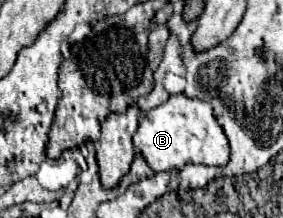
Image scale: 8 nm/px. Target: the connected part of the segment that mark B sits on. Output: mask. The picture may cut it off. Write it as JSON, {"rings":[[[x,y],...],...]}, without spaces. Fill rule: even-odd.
{"rings":[[[176,94],[168,102],[148,110],[134,134],[134,146],[140,148],[154,172],[180,170],[186,164],[226,166],[230,158],[228,140],[212,114],[212,106],[196,98],[184,98],[184,94]]]}

